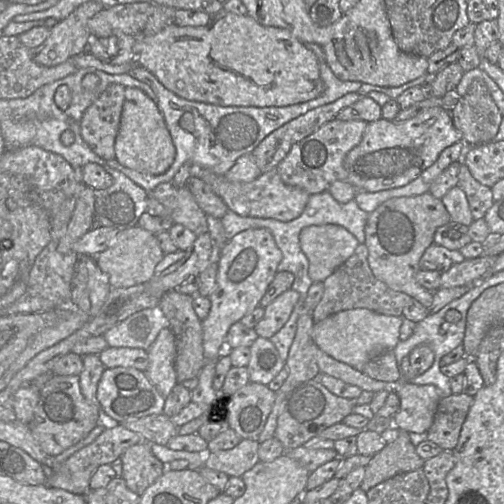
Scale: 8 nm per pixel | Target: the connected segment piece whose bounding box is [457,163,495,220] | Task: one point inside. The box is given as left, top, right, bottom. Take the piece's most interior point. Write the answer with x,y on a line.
480,197

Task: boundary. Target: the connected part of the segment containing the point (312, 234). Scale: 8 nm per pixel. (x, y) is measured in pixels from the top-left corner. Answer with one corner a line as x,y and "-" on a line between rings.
337,224
311,225
300,233
300,246
308,258
313,282
323,283
354,254
358,245
356,237

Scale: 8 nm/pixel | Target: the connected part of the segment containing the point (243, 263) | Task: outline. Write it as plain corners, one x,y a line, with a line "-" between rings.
264,228
244,230
224,244
218,259
216,287
209,296
210,312
202,322
206,361
217,361
229,353
226,349
226,336
230,327
260,305
262,297
278,272
281,260
282,252
274,236

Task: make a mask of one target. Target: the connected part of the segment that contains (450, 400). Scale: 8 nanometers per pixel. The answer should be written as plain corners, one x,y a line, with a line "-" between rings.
452,393
443,397
438,404
433,424
427,431
427,440
437,444
443,451
453,451
473,399
471,393

